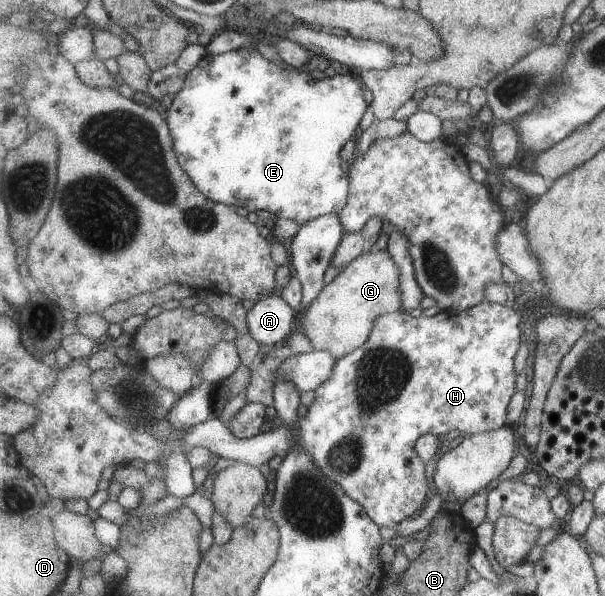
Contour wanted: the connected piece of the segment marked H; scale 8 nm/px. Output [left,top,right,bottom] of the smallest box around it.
[130,301,523,529]

